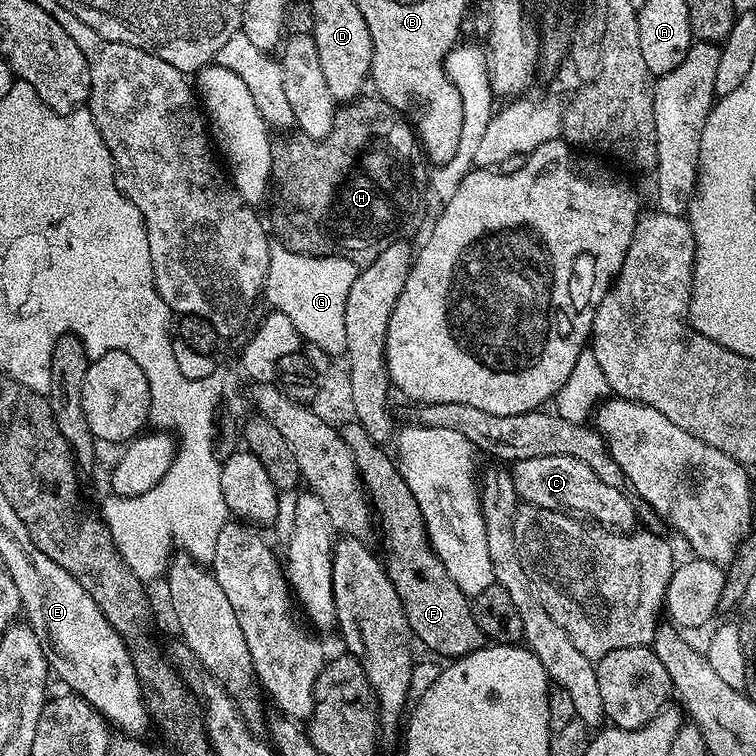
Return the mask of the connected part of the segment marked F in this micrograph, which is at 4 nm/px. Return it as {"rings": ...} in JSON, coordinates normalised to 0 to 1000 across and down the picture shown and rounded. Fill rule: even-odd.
{"rings":[[[462,558],[452,566],[452,575],[481,638],[485,660],[500,684],[500,704],[503,698],[508,708],[507,734],[511,737],[513,763],[521,780],[526,780],[546,843],[554,851],[557,847],[569,861],[578,862],[571,864],[578,869],[607,870],[642,856],[643,843],[632,823],[627,823],[620,790],[601,775],[601,765],[590,759],[579,733],[566,718],[558,675],[548,653],[542,653],[542,643],[537,643],[525,610],[497,589],[478,561]]]}

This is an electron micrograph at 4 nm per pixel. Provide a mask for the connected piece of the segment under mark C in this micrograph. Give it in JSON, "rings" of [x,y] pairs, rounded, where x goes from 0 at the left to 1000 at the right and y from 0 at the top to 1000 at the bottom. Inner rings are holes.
{"rings":[[[728,601],[728,606],[690,606],[676,615],[675,623],[683,655],[693,667],[766,680],[790,694],[825,706],[843,697],[843,668],[836,668],[820,646],[796,638],[796,632],[791,632],[791,627],[765,606],[743,601]]]}

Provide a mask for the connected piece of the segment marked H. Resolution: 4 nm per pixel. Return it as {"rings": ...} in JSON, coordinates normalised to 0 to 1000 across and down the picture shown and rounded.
{"rings":[[[485,124],[478,126],[475,130],[467,132],[464,136],[456,136],[454,142],[448,144],[444,149],[444,160],[442,161],[442,167],[437,172],[437,177],[431,177],[431,183],[426,183],[425,185],[417,185],[415,183],[410,183],[409,180],[403,180],[401,177],[390,177],[392,180],[381,180],[377,185],[366,184],[364,189],[360,192],[360,235],[357,239],[357,266],[360,265],[360,302],[358,306],[362,308],[365,306],[365,312],[372,317],[374,327],[380,329],[382,333],[398,333],[399,336],[405,336],[406,339],[451,339],[452,341],[458,341],[464,349],[472,352],[480,352],[488,349],[489,347],[495,347],[495,341],[500,341],[500,336],[505,336],[505,331],[511,331],[511,325],[516,325],[521,320],[526,320],[528,317],[536,316],[541,310],[540,306],[544,304],[545,300],[550,296],[550,290],[556,286],[556,274],[561,270],[561,249],[563,254],[563,222],[561,228],[561,217],[563,218],[563,208],[556,194],[556,187],[545,168],[544,164],[540,163],[538,157],[529,149],[526,146],[521,146],[521,140],[516,140],[511,134],[503,131],[501,127],[496,124]]]}

